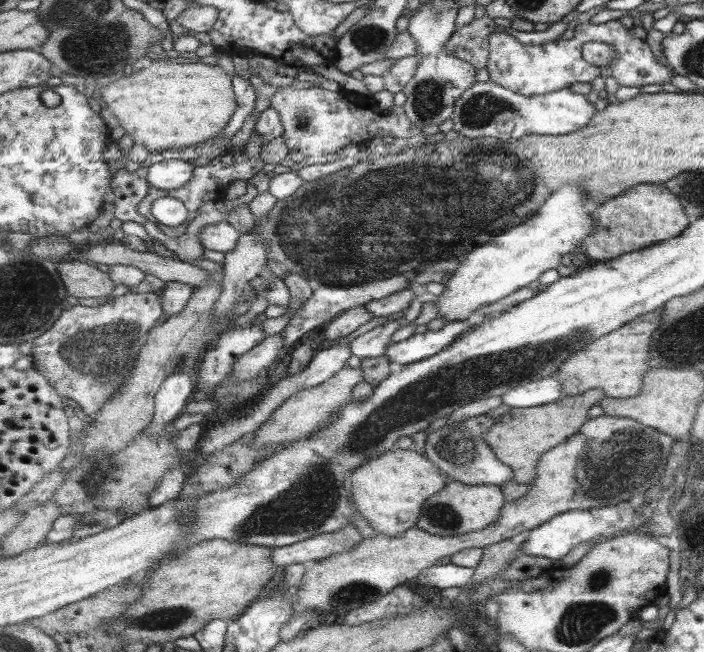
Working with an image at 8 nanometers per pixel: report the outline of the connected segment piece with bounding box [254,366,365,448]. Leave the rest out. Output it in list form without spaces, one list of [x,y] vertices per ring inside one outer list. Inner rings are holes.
[[[345,367],[327,382],[312,386],[295,393],[288,401],[285,401],[255,432],[254,447],[261,448],[265,445],[281,443],[289,445],[310,438],[311,434],[319,432],[330,420],[338,414],[344,406],[353,402],[353,390],[357,384],[365,382],[363,370]]]

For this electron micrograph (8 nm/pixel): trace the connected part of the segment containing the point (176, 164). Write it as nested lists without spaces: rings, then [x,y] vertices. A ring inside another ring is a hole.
[[[165,160],[164,162],[156,162],[148,168],[147,180],[150,185],[159,188],[162,192],[177,190],[191,182],[194,170],[192,162]]]

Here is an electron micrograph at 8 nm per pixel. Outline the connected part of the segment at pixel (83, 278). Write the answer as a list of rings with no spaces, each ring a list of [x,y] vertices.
[[[61,261],[58,269],[68,289],[68,294],[78,298],[102,298],[111,295],[116,282],[109,272],[101,272],[99,268],[83,261]]]

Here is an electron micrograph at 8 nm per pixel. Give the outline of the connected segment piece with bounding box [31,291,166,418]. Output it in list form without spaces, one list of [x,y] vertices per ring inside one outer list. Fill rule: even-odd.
[[[160,292],[125,293],[104,305],[88,308],[75,305],[62,312],[60,320],[47,332],[33,340],[33,367],[57,389],[62,397],[70,398],[80,406],[85,415],[95,417],[119,392],[125,380],[132,376],[143,347],[149,342],[150,332],[165,315]]]

